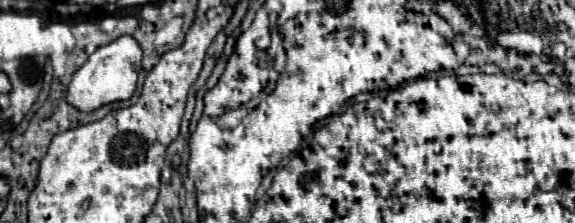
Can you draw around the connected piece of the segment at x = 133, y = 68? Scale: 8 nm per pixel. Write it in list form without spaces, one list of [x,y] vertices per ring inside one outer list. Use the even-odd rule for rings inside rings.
[[[119,36],[111,44],[97,48],[89,56],[89,60],[73,74],[73,80],[67,90],[67,102],[71,106],[77,106],[77,110],[89,112],[117,100],[129,100],[137,86],[141,60],[143,60],[143,52],[133,36]]]

